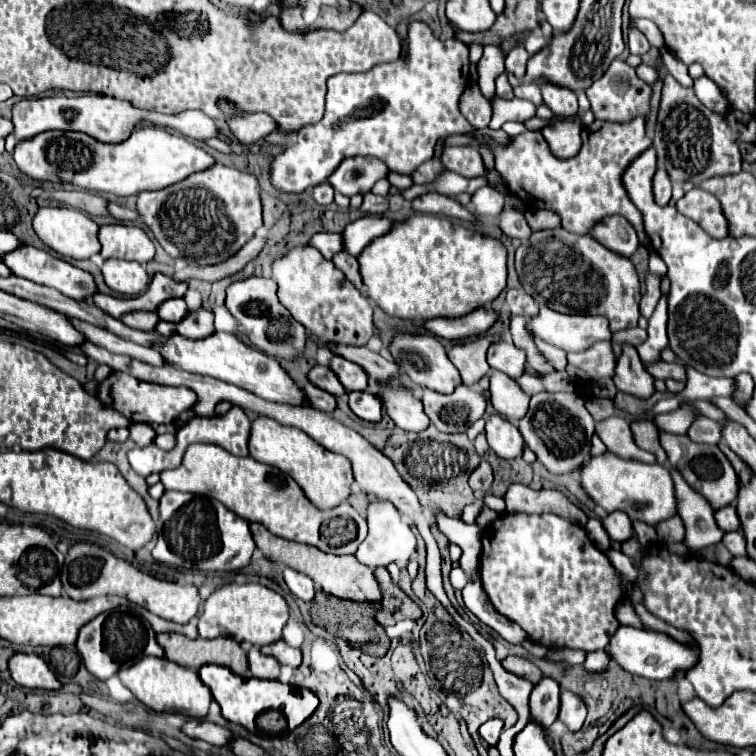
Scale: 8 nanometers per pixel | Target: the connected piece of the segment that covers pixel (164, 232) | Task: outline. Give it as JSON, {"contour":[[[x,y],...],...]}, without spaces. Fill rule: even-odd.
{"contour":[[[213,164],[209,170],[191,174],[169,188],[163,188],[157,192],[141,192],[137,196],[137,210],[169,256],[173,258],[183,256],[189,260],[197,260],[205,256],[205,264],[217,264],[235,256],[253,238],[257,228],[263,226],[259,192],[261,192],[259,180],[253,174],[247,174],[223,164]]]}

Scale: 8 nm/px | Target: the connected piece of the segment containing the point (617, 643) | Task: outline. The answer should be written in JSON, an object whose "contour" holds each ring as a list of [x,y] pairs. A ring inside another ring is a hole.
{"contour":[[[619,626],[615,634],[611,634],[611,644],[607,646],[607,654],[615,660],[623,670],[635,676],[643,676],[649,680],[667,680],[673,678],[677,670],[689,670],[697,664],[699,645],[679,644],[671,636],[649,630],[649,628],[635,628],[635,626]]]}

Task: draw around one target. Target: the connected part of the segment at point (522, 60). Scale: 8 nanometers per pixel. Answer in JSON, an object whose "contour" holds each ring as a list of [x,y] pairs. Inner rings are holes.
{"contour":[[[515,46],[515,48],[507,54],[507,58],[505,58],[505,70],[511,72],[513,76],[517,76],[517,78],[521,80],[523,74],[525,74],[525,64],[527,64],[529,56],[531,56],[531,54],[529,54],[523,46]]]}

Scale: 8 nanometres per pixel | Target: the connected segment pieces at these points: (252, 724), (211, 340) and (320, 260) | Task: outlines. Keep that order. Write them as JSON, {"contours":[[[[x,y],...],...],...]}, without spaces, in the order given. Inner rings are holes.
{"contours":[[[[207,664],[199,668],[199,678],[209,686],[213,698],[219,702],[223,716],[229,722],[245,726],[253,734],[283,734],[303,724],[319,706],[319,698],[307,688],[293,688],[279,680],[259,680],[235,676],[229,668]]],[[[215,332],[201,340],[191,340],[179,334],[171,334],[169,338],[155,340],[155,344],[149,346],[151,350],[159,352],[167,364],[177,366],[191,374],[201,376],[213,376],[217,380],[223,380],[227,384],[235,384],[247,392],[253,392],[259,398],[281,402],[281,404],[305,404],[305,396],[301,388],[291,380],[291,376],[279,366],[279,362],[255,348],[249,348],[243,344],[237,336],[227,332]]],[[[295,246],[285,256],[275,258],[271,268],[279,286],[279,302],[321,342],[365,346],[373,336],[373,310],[367,298],[361,296],[361,292],[343,276],[343,272],[339,272],[331,260],[325,260],[319,250],[311,246]]]]}

